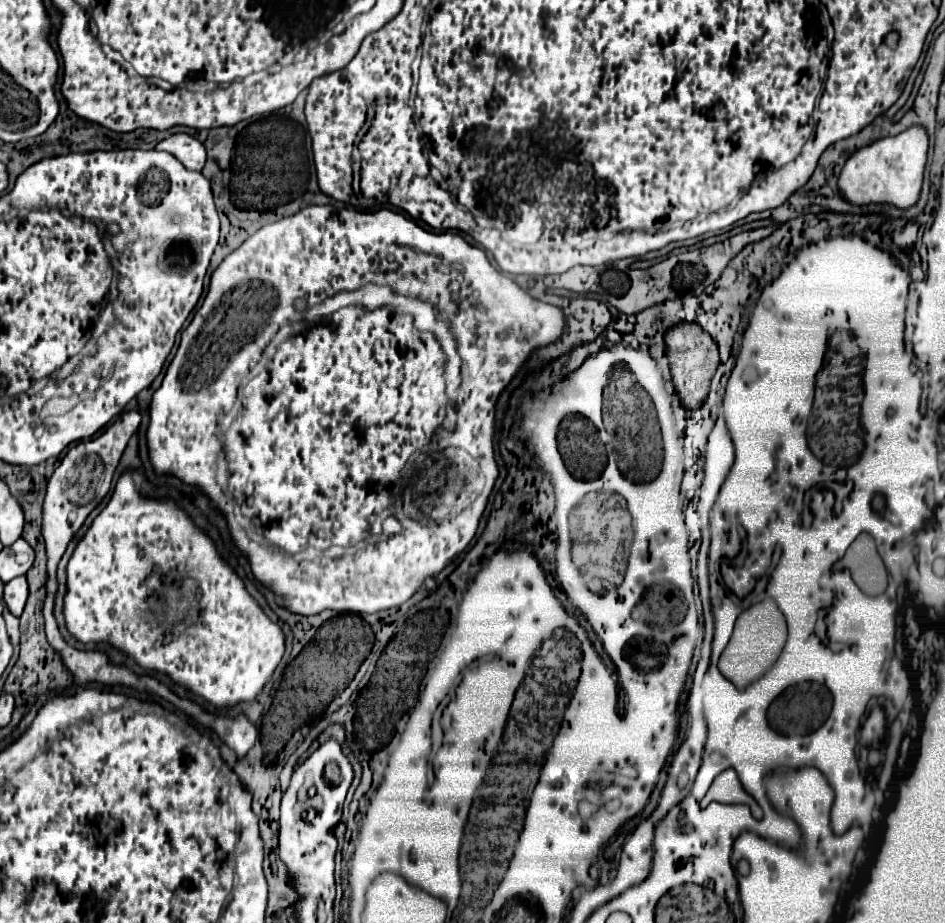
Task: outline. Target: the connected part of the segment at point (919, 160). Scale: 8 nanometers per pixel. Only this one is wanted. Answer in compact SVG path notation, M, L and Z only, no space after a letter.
M922 126L904 130L898 136L880 138L874 144L860 148L850 156L840 176L840 192L852 204L890 202L898 208L908 208L918 200L922 188L922 172L926 164L928 136Z

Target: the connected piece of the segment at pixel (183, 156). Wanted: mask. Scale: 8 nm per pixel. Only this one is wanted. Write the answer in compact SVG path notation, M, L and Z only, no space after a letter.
M170 134L156 144L156 150L166 150L176 156L188 170L202 170L206 162L204 144L190 134Z

